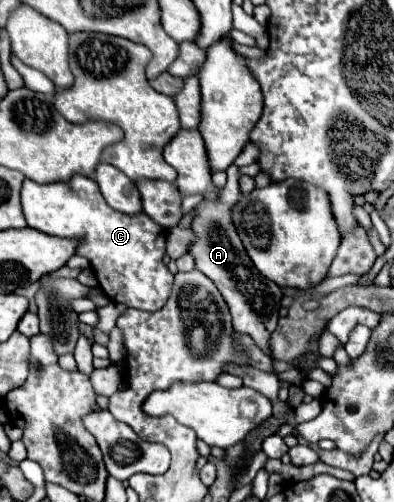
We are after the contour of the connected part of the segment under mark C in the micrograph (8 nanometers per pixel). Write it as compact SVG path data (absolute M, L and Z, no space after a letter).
M75 174L69 182L53 184L25 180L21 202L31 228L59 238L81 238L77 254L91 262L99 276L99 286L109 300L145 312L155 312L165 306L173 286L173 274L163 264L167 230L157 226L145 212L129 216L113 210L101 198L97 182L83 174Z

